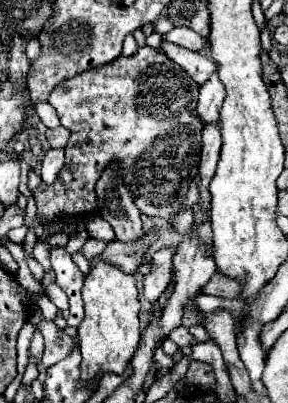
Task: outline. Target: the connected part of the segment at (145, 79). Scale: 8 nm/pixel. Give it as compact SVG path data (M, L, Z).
M139 47L133 57L119 55L113 63L107 63L97 69L89 69L81 75L75 75L71 79L61 81L49 95L49 103L57 111L61 125L71 131L71 139L65 147L65 163L73 169L73 183L69 189L57 179L51 187L41 183L39 189L33 193L37 201L37 215L43 217L43 223L53 221L53 215L57 217L77 217L85 211L97 209L97 197L95 197L95 183L101 175L101 171L115 159L123 165L123 179L145 215L159 215L163 219L177 217L173 227L185 235L193 221L193 211L181 211L181 201L187 195L187 189L197 175L197 163L201 157L201 129L203 123L199 115L195 113L199 97L199 85L177 67L171 59L167 59L163 53L153 51L151 47Z

